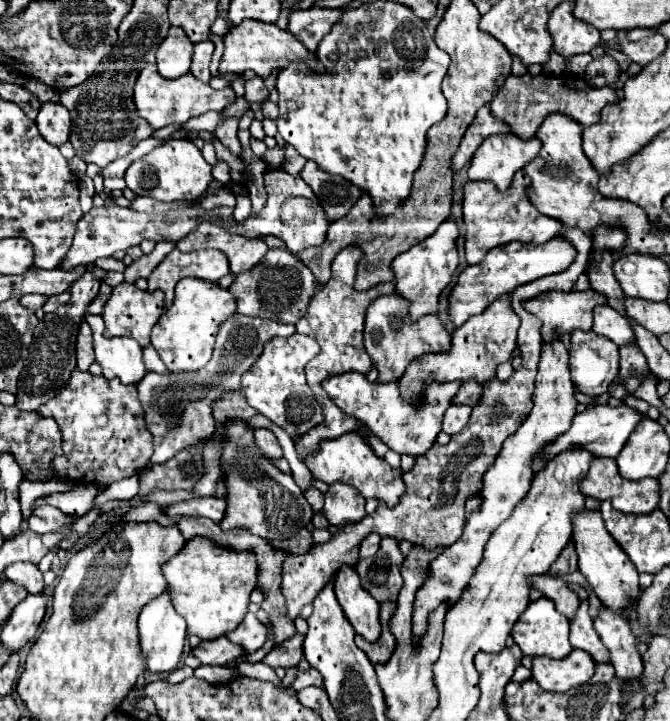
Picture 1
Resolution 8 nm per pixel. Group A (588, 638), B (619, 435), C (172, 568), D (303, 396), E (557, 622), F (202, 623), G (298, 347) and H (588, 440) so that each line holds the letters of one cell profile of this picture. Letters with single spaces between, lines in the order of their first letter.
A
B H
C F
D G
E

